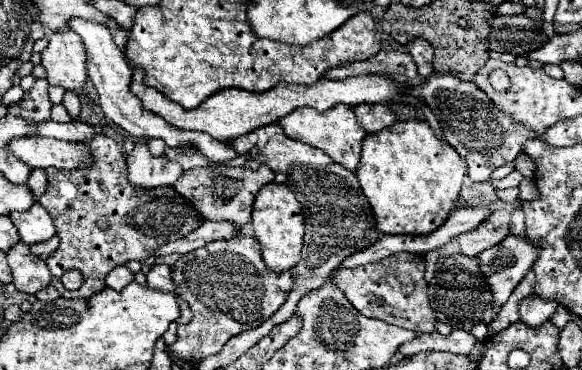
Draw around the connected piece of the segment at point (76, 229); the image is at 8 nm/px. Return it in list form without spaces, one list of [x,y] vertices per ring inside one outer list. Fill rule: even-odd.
[[[95,134],[83,144],[91,150],[91,166],[77,170],[45,168],[47,190],[41,196],[41,206],[51,214],[59,236],[59,248],[45,262],[53,274],[51,284],[63,298],[95,294],[105,288],[105,276],[113,268],[123,266],[127,260],[145,260],[153,256],[157,246],[179,240],[201,224],[189,202],[173,188],[141,190],[129,186],[125,154],[113,138]],[[101,218],[109,222],[105,230],[97,226]],[[67,270],[79,270],[83,274],[83,286],[79,290],[67,290],[61,284],[61,276]]]

